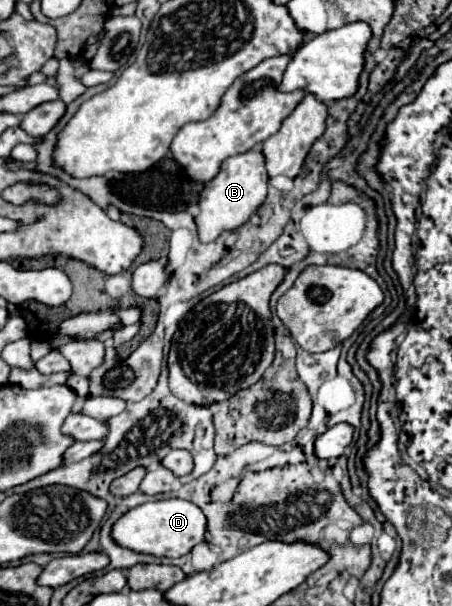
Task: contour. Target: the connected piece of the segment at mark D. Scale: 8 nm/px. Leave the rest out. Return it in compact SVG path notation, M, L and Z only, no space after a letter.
M161 499L143 503L129 513L125 513L113 525L113 539L127 549L149 553L155 557L183 557L187 555L197 543L205 539L207 533L207 517L203 511L185 499Z

